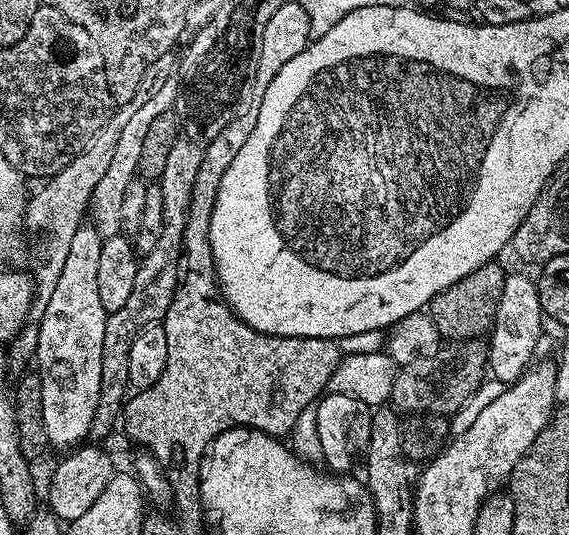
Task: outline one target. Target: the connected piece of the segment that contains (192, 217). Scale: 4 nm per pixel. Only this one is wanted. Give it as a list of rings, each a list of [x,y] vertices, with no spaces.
[[[242,108],[235,120],[211,140],[207,156],[199,164],[195,188],[191,188],[191,208],[187,208],[187,228],[183,228],[177,287],[171,308],[167,308],[163,319],[167,332],[167,368],[163,368],[163,376],[151,388],[136,391],[123,406],[123,426],[125,422],[130,440],[138,442],[162,464],[168,464],[173,454],[189,454],[189,462],[202,462],[203,452],[208,451],[209,445],[233,426],[256,428],[274,436],[292,435],[299,412],[310,409],[326,393],[331,372],[335,372],[343,357],[332,338],[284,338],[259,332],[241,321],[221,297],[209,239],[211,212],[215,208],[215,196],[219,196],[219,184],[223,184],[223,172],[239,156],[239,148],[247,144],[256,119],[256,109]]]

